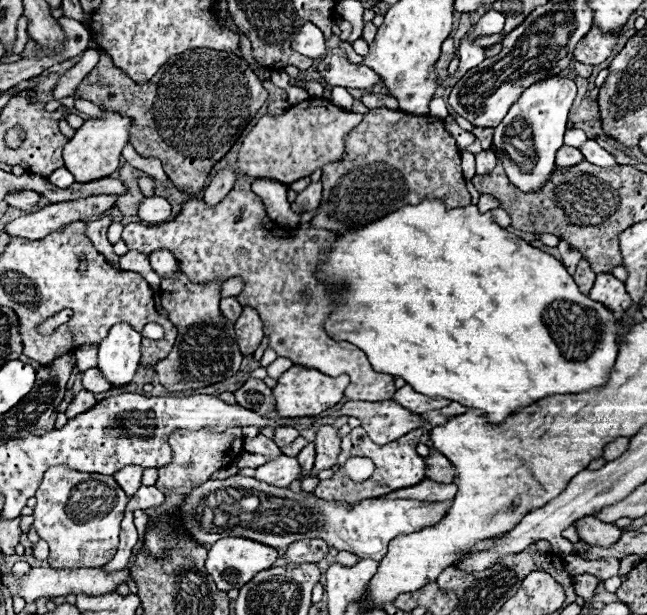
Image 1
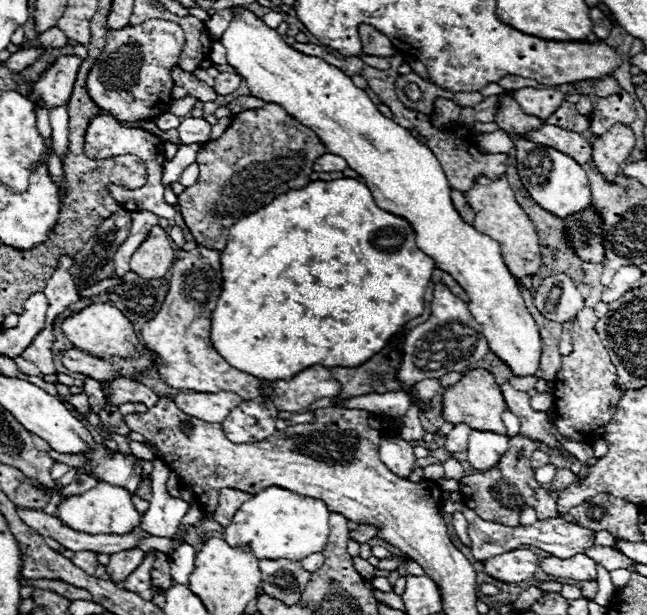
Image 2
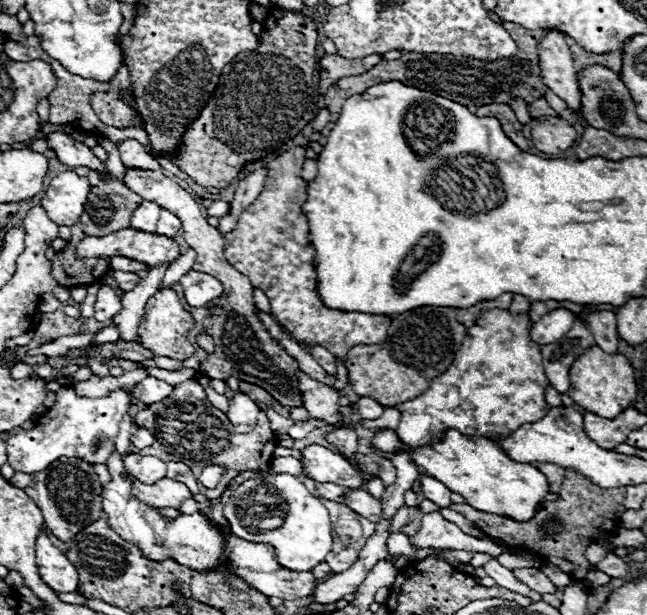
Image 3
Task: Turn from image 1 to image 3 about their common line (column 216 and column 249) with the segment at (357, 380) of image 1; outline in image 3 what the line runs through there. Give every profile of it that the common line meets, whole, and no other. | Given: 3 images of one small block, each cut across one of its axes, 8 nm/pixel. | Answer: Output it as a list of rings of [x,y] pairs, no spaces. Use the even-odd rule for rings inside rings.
[[[294,146],[280,156],[276,156],[268,164],[268,182],[264,184],[262,194],[240,214],[236,228],[230,234],[224,234],[226,246],[224,246],[224,256],[234,266],[238,272],[246,274],[252,282],[254,288],[264,290],[264,294],[270,300],[270,310],[272,316],[292,334],[294,340],[314,344],[314,346],[324,346],[328,352],[332,352],[336,358],[346,362],[348,350],[358,346],[358,344],[378,344],[382,338],[386,338],[386,330],[390,326],[388,316],[374,316],[374,314],[360,314],[360,312],[340,312],[340,310],[330,310],[326,308],[316,292],[316,270],[312,268],[314,260],[314,248],[308,246],[308,222],[300,214],[302,202],[306,200],[306,180],[302,180],[300,170],[306,160],[302,146]]]

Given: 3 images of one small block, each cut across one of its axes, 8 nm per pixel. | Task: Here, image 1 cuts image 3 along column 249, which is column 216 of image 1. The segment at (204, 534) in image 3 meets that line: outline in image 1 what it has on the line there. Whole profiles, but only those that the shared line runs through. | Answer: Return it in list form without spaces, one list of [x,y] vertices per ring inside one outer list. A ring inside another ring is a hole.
[[[228,536],[222,538],[218,542],[212,544],[208,558],[206,558],[206,570],[212,574],[216,586],[224,592],[232,590],[232,588],[242,588],[246,582],[250,582],[254,578],[254,574],[268,570],[278,558],[278,550],[272,546],[266,546],[262,542],[250,540],[250,538],[240,538],[240,536]]]

